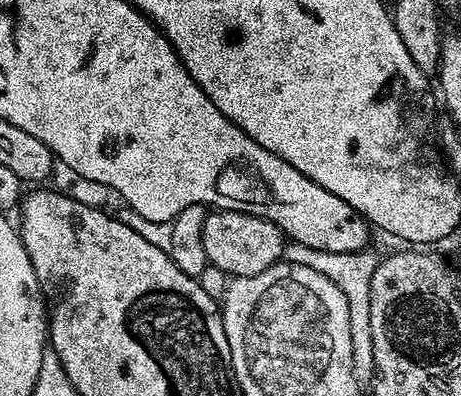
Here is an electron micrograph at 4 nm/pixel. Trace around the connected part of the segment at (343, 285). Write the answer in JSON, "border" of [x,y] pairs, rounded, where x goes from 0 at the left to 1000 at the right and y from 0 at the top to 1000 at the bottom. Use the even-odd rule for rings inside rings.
{"border":[[[627,611],[618,621],[612,646],[618,664],[653,664],[672,679],[690,679],[690,689],[698,689],[707,699],[716,699],[716,710],[725,710],[725,720],[733,720],[733,730],[742,730],[742,740],[755,763],[759,780],[759,841],[764,843],[764,902],[774,919],[807,914],[807,864],[803,861],[803,710],[807,692],[816,677],[818,646],[805,644],[805,631],[770,634],[768,639],[707,639],[690,629],[672,629],[653,614]]]}

